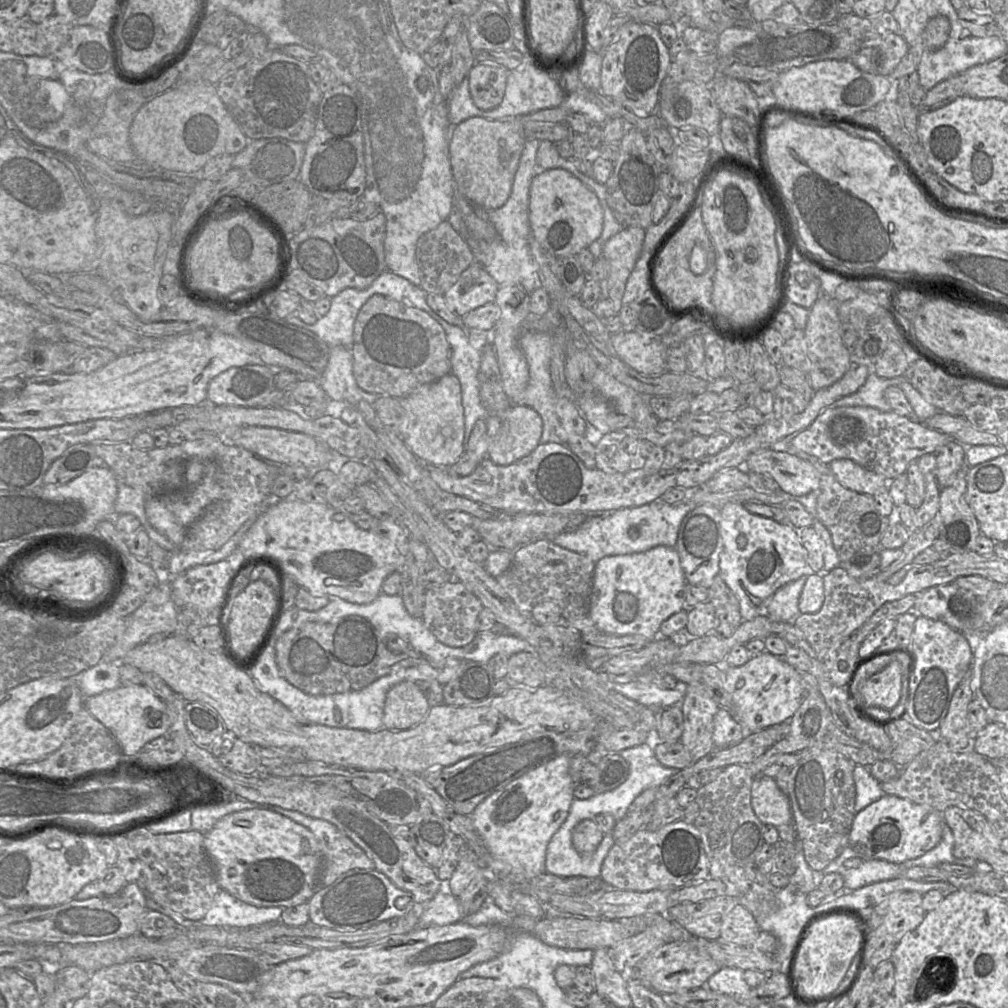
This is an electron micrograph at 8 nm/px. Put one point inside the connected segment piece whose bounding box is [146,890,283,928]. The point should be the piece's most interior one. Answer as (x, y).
(227, 911)

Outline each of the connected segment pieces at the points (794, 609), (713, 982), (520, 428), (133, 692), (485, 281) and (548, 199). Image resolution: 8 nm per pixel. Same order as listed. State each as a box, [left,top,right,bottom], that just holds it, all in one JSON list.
[[767,575,806,622],[706,967,751,1000],[485,405,543,466],[84,685,170,756],[444,263,499,317],[528,168,603,257]]

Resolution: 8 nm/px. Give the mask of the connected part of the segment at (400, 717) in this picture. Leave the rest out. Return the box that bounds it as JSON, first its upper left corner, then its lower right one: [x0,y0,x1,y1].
[383,682,429,731]

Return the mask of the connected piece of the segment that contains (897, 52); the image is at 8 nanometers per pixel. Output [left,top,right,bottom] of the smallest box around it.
[849,33,909,76]

